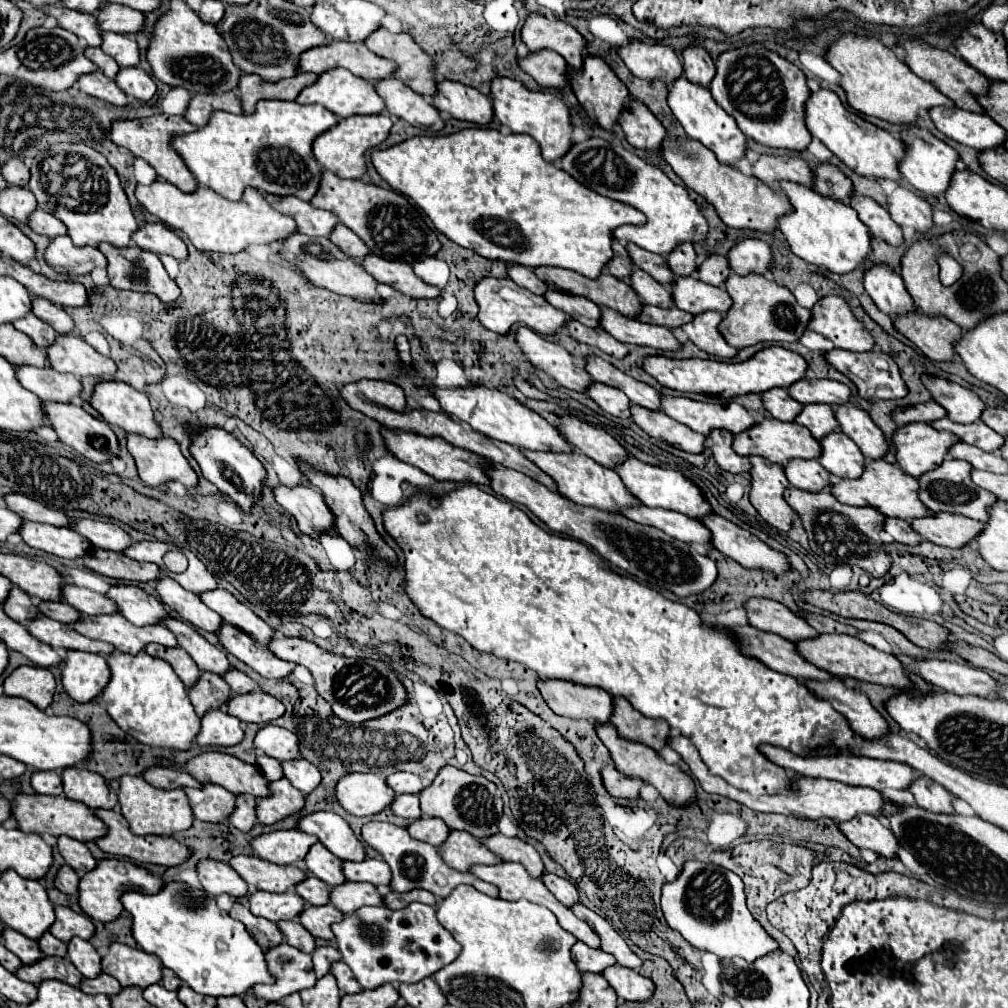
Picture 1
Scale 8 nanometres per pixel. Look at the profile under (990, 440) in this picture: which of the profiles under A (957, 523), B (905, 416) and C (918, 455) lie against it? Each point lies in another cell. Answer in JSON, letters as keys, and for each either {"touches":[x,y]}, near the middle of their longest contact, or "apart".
{"A":"apart","B":{"touches":[938,419]},"C":{"touches":[945,430]}}

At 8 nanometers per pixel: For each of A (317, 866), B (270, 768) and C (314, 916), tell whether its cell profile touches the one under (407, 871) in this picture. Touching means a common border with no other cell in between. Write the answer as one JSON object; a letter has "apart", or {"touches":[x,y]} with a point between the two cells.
{"A":"apart","B":"apart","C":"apart"}

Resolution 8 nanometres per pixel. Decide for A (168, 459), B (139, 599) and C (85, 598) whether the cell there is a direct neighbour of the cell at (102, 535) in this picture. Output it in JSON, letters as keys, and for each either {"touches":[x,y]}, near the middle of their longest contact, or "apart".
{"A":"apart","B":"apart","C":"apart"}

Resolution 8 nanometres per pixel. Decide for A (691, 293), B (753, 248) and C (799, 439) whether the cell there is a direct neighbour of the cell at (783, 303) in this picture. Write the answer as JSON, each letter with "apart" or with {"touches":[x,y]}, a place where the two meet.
{"A":{"touches":[730,298]},"B":{"touches":[747,274]},"C":"apart"}

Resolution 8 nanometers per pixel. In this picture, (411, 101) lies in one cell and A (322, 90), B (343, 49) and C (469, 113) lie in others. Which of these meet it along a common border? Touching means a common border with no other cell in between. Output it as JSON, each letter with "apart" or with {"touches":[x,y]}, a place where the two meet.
{"A":{"touches":[381,97]},"B":{"touches":[383,78]},"C":{"touches":[436,108]}}

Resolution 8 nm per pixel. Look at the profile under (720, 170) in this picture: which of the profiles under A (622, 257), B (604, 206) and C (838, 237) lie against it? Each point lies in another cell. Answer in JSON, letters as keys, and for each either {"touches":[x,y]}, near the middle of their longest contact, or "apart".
{"A":"apart","B":"apart","C":{"touches":[788,202]}}

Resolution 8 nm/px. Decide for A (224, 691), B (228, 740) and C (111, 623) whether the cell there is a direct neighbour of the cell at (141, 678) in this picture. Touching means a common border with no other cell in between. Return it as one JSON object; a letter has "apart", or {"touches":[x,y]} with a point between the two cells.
{"A":{"touches":[192,704]},"B":{"touches":[199,729]},"C":{"touches":[128,652]}}

